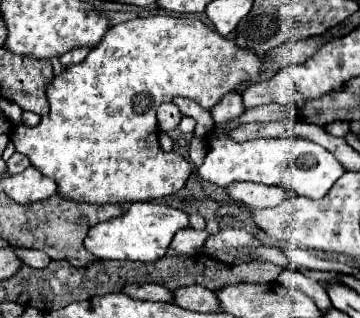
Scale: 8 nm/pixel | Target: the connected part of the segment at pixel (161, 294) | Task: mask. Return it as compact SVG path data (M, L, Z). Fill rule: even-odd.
M130 285L124 287L124 293L132 299L146 299L146 301L172 301L174 291L160 287L160 285Z

